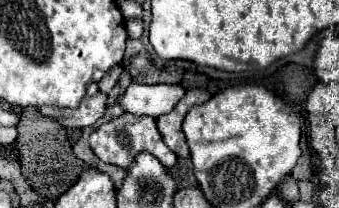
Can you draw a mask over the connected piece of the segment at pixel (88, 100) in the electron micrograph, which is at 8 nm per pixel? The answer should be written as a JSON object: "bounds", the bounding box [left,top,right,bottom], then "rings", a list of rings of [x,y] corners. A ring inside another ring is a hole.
{"bounds":[40,92,108,128],"rings":[[[98,92],[94,96],[86,96],[84,102],[78,108],[54,108],[54,106],[42,106],[40,112],[44,116],[56,118],[64,128],[86,128],[94,126],[96,120],[100,120],[106,112],[106,100],[108,96]]]}

